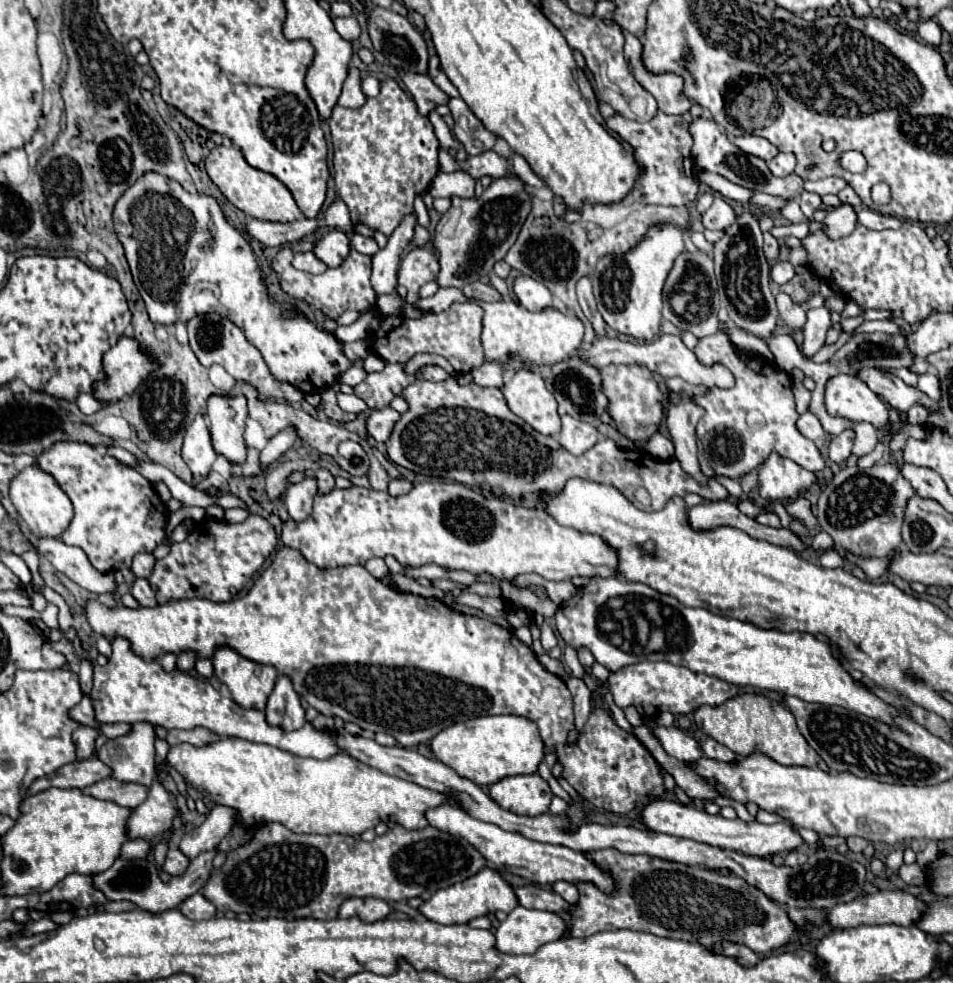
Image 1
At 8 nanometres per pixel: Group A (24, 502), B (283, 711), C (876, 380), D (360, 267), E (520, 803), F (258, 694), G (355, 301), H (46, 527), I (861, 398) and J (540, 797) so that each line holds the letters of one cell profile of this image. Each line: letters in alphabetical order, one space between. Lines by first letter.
A H
B
C
D G
E J
F
I

